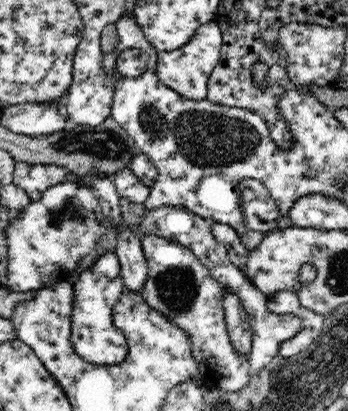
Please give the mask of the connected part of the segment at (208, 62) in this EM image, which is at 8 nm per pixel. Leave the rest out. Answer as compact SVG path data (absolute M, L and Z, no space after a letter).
M212 21L199 26L196 34L188 45L172 52L159 51L157 54L157 77L185 100L200 101L208 98L208 78L221 59L221 44L223 43L220 25Z

